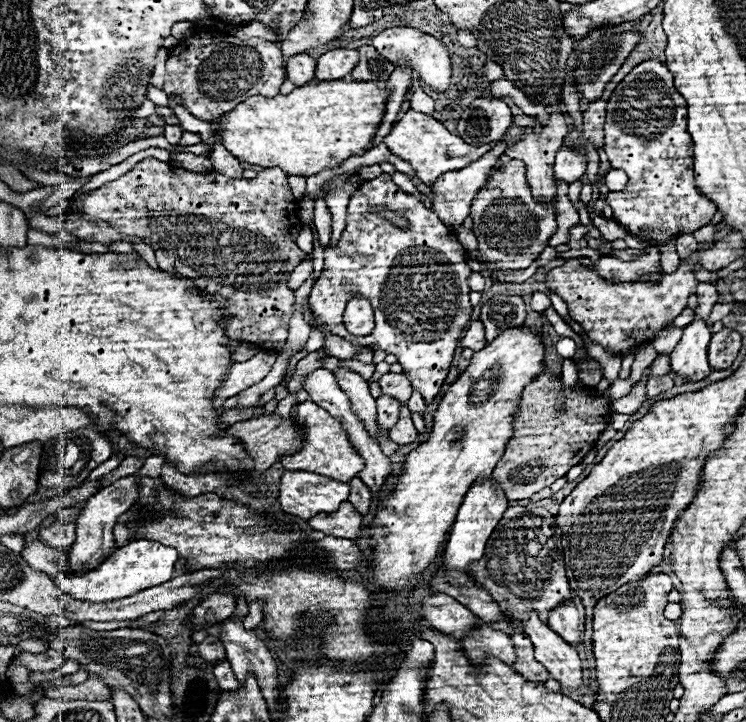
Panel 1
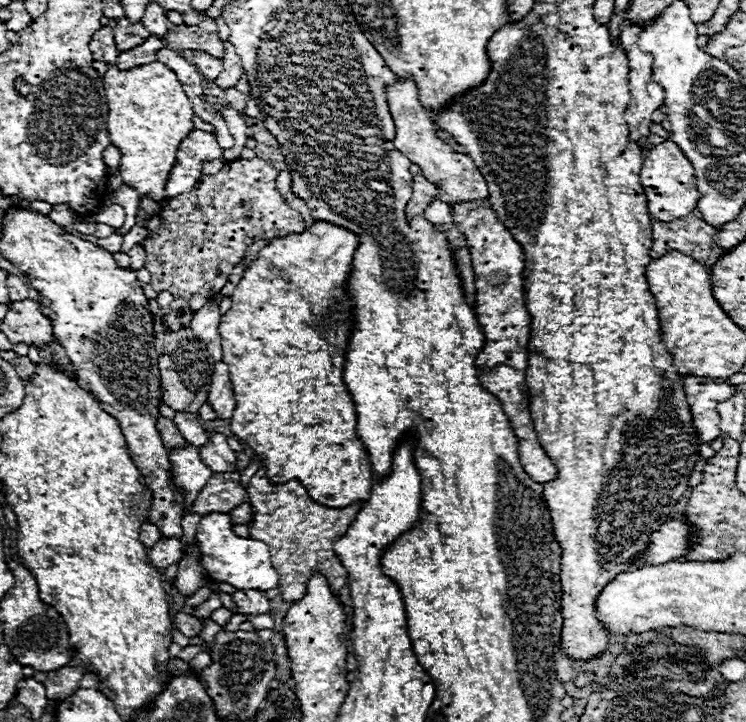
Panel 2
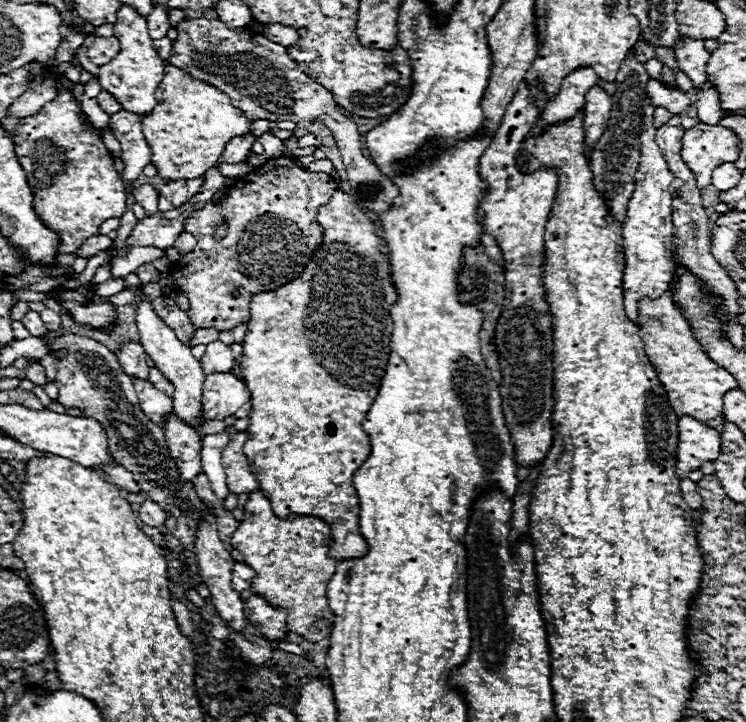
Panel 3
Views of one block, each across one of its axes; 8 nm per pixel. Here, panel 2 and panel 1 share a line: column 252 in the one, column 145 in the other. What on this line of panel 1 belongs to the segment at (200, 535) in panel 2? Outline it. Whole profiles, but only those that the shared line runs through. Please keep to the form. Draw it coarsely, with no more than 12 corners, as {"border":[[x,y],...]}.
{"border":[[134,540],[84,576],[58,576],[72,598],[132,596],[172,580],[176,550]]}

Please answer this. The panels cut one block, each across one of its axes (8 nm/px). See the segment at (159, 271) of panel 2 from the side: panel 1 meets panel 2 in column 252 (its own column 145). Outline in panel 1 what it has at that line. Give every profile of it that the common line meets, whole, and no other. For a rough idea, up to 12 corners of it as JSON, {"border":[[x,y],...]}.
{"border":[[144,158],[68,204],[88,242],[146,242],[282,352],[302,222],[278,166]]}

